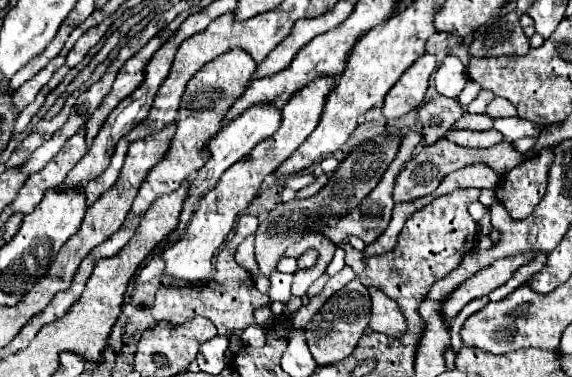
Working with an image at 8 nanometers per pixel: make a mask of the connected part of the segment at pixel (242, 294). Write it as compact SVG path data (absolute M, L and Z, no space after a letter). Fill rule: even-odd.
M241 215L237 221L235 235L225 243L221 253L217 255L215 263L215 275L212 279L206 280L201 287L185 289L185 287L167 287L159 289L155 295L155 305L153 305L153 317L155 321L168 320L173 324L184 323L187 319L193 318L193 315L203 315L211 319L217 327L217 331L223 335L225 331L237 331L245 329L253 321L253 311L257 307L267 304L268 295L257 291L253 277L245 269L243 271L227 271L227 259L235 259L235 251L239 243L257 231L257 217L253 215Z

